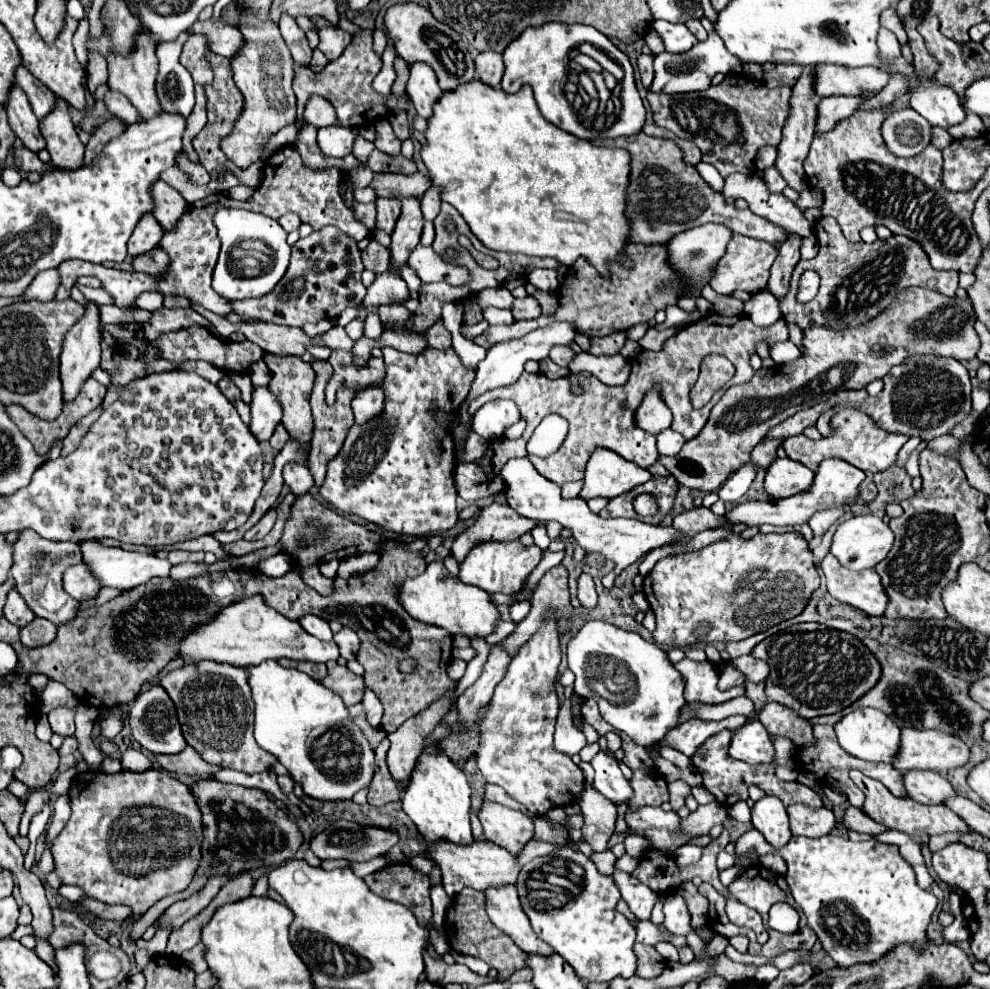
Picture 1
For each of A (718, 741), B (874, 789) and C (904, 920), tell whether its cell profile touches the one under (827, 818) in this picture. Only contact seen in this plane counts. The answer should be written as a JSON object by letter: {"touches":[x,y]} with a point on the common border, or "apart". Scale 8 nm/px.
{"A":{"touches":[805,804]},"B":"apart","C":{"touches":[812,837]}}

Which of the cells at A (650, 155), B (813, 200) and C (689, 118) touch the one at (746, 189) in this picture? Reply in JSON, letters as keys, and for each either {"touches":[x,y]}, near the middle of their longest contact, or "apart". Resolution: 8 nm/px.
{"A":{"touches":[768,219]},"B":{"touches":[797,207]},"C":{"touches":[739,172]}}

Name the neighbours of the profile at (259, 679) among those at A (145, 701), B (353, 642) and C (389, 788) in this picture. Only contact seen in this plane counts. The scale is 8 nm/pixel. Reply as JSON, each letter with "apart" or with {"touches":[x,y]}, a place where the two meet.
{"A":"apart","B":"apart","C":{"touches":[374,768]}}

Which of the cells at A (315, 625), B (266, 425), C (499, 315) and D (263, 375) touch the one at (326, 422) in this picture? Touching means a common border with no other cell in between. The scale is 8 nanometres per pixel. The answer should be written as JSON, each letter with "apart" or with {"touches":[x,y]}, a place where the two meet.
{"A":"apart","B":"apart","C":"apart","D":"apart"}

